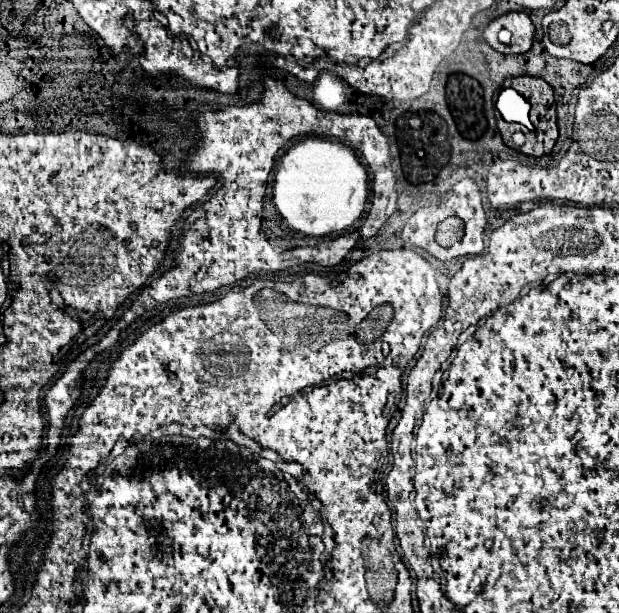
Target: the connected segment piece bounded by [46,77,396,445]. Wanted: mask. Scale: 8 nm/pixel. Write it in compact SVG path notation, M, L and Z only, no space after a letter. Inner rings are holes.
M270 77L264 79L266 91L260 99L260 103L246 105L246 107L226 107L216 113L196 113L198 127L204 135L202 143L196 151L190 153L186 167L198 175L214 173L222 181L216 195L204 203L200 209L206 213L206 225L208 235L196 237L192 233L184 233L182 249L178 251L176 259L178 265L164 273L160 279L152 281L142 293L138 295L138 301L124 313L121 320L116 322L104 336L104 339L93 346L88 347L77 358L67 364L62 377L50 387L46 395L46 407L48 407L48 419L50 419L50 435L58 435L60 445L60 433L64 429L64 419L68 411L74 407L76 399L80 397L80 385L82 375L86 371L86 365L104 349L114 345L119 340L120 332L146 311L162 305L176 297L188 297L192 293L206 293L216 289L231 286L244 279L250 273L276 273L284 271L294 265L302 263L316 263L324 267L338 265L348 251L352 249L352 233L336 239L322 239L320 243L312 247L302 249L290 249L276 253L262 231L263 199L268 185L270 167L274 165L276 151L280 151L290 139L308 135L308 137L326 137L326 139L344 139L354 147L360 149L364 163L368 169L372 169L374 175L374 203L372 209L360 229L356 229L358 239L368 239L376 235L376 231L388 221L388 217L396 211L396 177L390 167L390 153L388 153L388 141L374 123L374 119L366 115L340 115L340 111L321 111L312 103L294 97L280 81L274 81ZM378 203L378 209L376 209Z

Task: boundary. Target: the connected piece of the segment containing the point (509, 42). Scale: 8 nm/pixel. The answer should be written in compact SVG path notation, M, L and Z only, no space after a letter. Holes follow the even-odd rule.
M506 13L494 19L484 31L484 39L488 41L488 45L504 55L528 53L534 43L534 35L536 27L526 13ZM500 33L508 33L508 39L502 41Z

